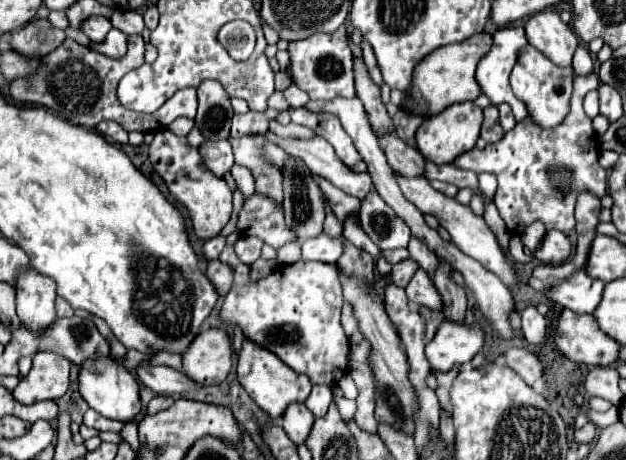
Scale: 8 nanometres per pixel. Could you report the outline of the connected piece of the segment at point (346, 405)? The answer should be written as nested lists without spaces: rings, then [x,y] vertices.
[[[334,396],[334,404],[338,406],[338,412],[340,416],[346,420],[346,418],[352,418],[354,416],[354,410],[356,410],[356,402],[354,400],[348,400],[344,396]]]

